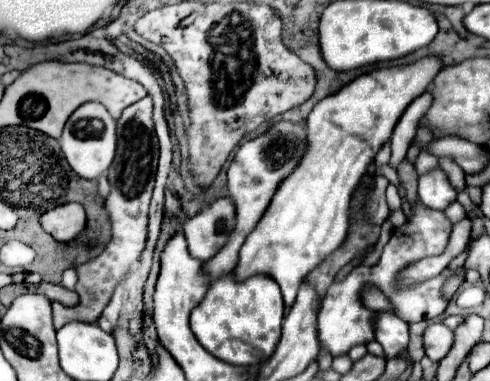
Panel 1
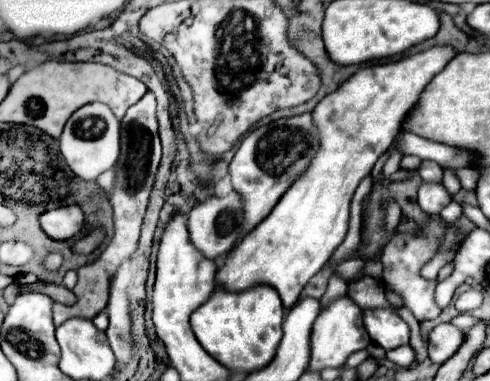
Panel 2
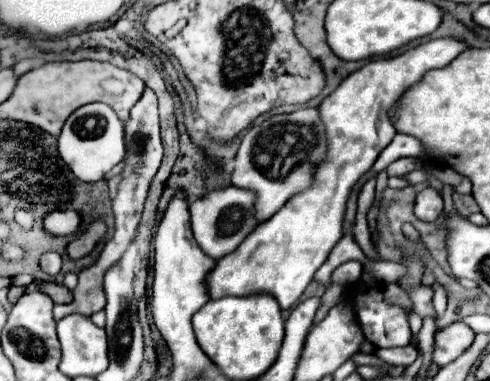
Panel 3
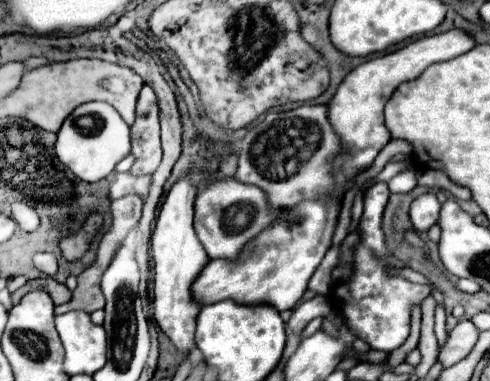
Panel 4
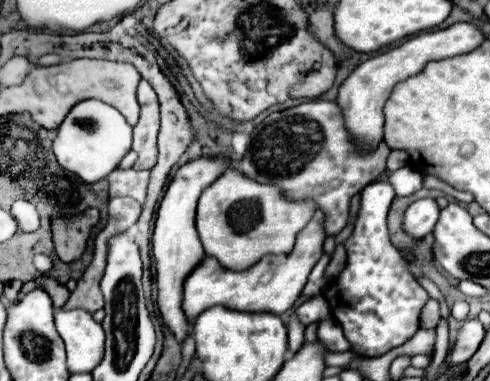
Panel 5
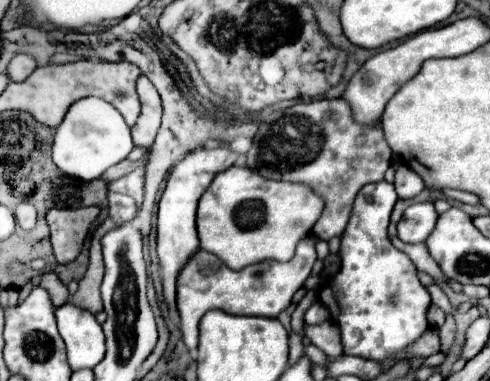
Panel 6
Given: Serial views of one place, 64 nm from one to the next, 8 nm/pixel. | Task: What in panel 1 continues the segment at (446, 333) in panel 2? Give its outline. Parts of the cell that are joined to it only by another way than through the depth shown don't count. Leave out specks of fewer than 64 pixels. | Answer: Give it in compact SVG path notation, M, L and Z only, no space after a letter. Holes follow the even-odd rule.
M432 324L424 332L424 350L432 362L442 360L454 344L454 332L444 324Z

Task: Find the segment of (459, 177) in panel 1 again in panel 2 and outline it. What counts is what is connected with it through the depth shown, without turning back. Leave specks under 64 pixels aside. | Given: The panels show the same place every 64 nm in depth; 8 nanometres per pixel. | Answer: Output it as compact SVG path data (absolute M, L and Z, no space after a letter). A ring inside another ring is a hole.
M451 168L443 169L442 183L451 195L453 195L453 192L459 192L461 189L461 184Z

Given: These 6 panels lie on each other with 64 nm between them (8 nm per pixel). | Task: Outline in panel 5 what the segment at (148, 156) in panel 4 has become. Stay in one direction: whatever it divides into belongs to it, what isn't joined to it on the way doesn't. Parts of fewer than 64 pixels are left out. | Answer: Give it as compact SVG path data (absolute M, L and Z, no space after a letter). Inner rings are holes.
M142 80L138 86L138 102L140 102L140 120L134 126L134 144L132 148L138 152L138 160L134 162L134 170L150 170L156 164L156 136L160 130L160 106L154 88Z

